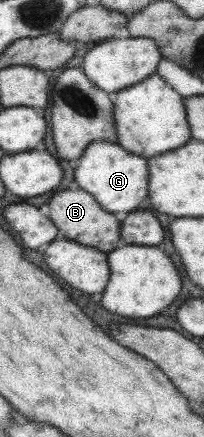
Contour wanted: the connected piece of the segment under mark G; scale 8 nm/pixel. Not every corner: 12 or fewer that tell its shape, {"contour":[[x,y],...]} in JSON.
{"contour":[[89,143],[74,181],[104,211],[146,197],[147,158]]}

